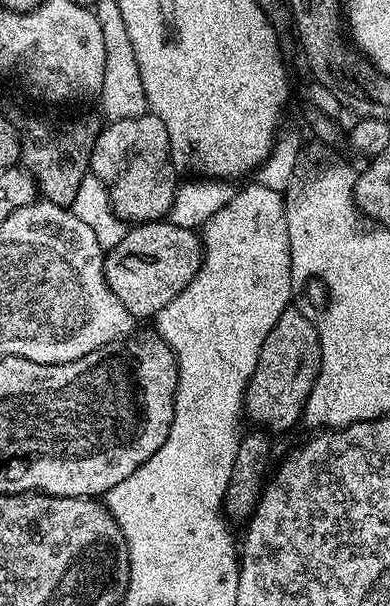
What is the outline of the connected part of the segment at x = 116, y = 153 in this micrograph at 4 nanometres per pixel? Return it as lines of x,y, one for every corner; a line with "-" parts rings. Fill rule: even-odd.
144,113
106,125
104,131
102,128
96,134
89,171
105,185
111,208
131,225
166,220
171,214
180,180
175,179
177,168
171,159
169,132
161,117

